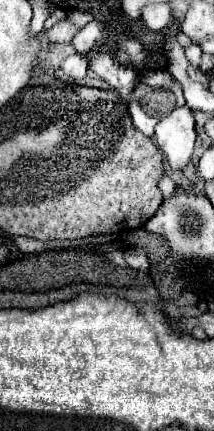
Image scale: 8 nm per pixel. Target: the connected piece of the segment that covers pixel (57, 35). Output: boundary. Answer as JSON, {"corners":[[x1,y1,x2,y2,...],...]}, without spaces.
{"corners":[[59,20,53,28,41,32,41,40,47,40,47,42,71,42,71,38,73,38,73,34,77,34,77,30,79,30,79,26,75,26,73,22]]}

